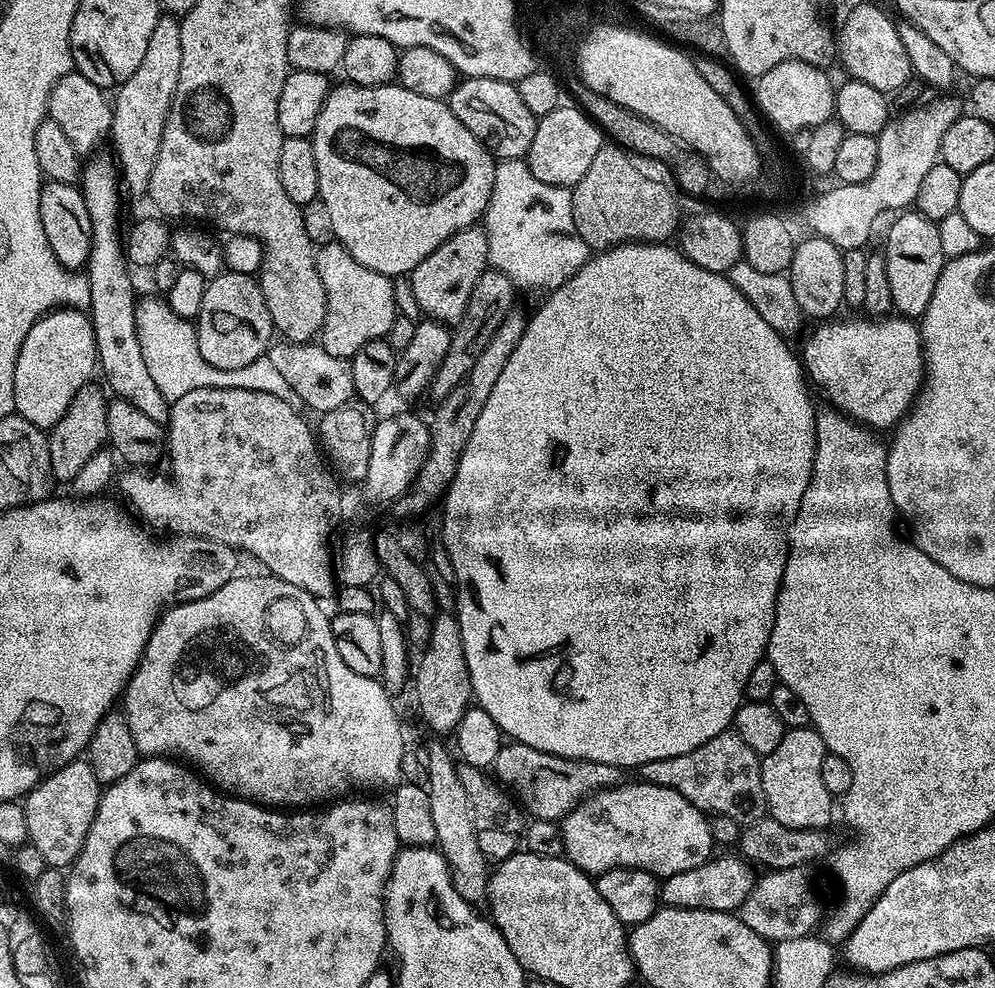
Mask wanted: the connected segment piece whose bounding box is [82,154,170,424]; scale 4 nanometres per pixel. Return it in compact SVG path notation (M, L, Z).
M101 154L91 157L82 168L82 191L86 211L90 214L92 245L86 265L90 286L90 319L96 339L97 361L101 377L104 376L107 389L117 399L130 402L142 414L149 415L159 424L167 423L169 401L158 386L143 361L141 347L136 337L136 305L138 296L132 293L132 280L128 277L129 265L124 254L124 240L120 228L120 196L122 185L118 169L111 159Z

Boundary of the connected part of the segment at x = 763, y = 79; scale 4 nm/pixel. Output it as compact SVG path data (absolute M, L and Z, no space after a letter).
M801 60L778 62L778 66L774 66L774 70L766 70L766 74L755 77L755 107L777 133L807 133L809 130L817 128L822 122L833 119L836 111L834 84L828 81L828 75L829 73L825 69L815 68Z

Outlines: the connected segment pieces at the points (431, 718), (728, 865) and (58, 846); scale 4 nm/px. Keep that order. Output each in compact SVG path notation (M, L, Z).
M440 610L432 617L432 637L419 655L420 665L417 663L414 668L414 684L416 680L416 704L420 714L434 731L455 733L458 722L462 722L462 714L466 714L474 697L460 623L451 611Z
M716 854L702 866L694 866L694 870L682 870L682 874L663 877L660 899L670 908L735 913L758 879L757 873L754 874L752 871L753 865L739 855Z
M77 758L51 772L23 797L29 841L38 846L47 867L61 870L72 867L82 846L86 846L86 834L90 834L90 826L94 826L94 814L98 814L101 795L101 782L87 759Z

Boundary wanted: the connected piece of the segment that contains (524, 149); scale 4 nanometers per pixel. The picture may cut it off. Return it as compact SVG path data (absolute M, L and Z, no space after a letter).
M469 76L461 79L446 98L448 109L485 144L493 157L500 160L518 160L527 157L530 142L534 142L534 130L538 117L526 110L518 95L515 83L494 78Z

